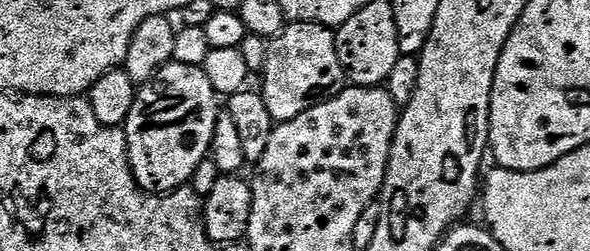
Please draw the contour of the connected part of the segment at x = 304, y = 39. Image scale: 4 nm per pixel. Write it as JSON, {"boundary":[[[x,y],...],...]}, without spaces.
{"boundary":[[[290,21],[281,35],[268,43],[269,51],[265,54],[265,75],[261,78],[259,93],[267,104],[267,112],[271,112],[274,123],[295,120],[303,112],[310,110],[326,98],[346,89],[347,75],[337,52],[337,35],[328,26],[321,26],[318,22]]]}

